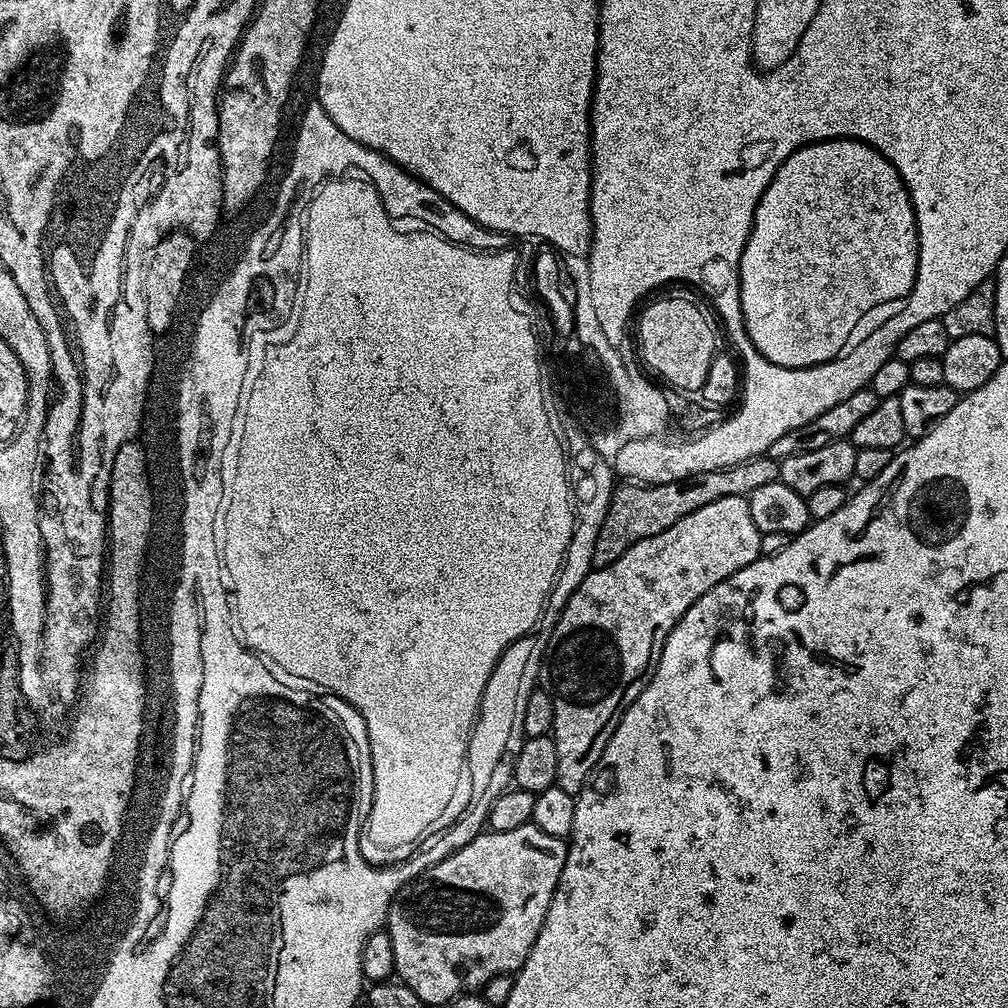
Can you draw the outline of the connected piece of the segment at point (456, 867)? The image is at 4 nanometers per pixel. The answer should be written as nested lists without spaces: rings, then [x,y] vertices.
[[[532,822],[518,826],[518,830],[506,830],[505,832],[481,831],[466,846],[462,846],[457,852],[449,852],[442,862],[438,862],[432,868],[427,868],[420,876],[415,876],[409,884],[401,884],[396,889],[394,898],[388,902],[388,918],[386,931],[389,934],[393,947],[393,966],[398,980],[418,994],[418,998],[426,1006],[443,1006],[446,1002],[457,1000],[465,994],[476,994],[483,989],[490,978],[498,978],[498,974],[515,974],[520,971],[526,962],[534,942],[538,938],[538,930],[542,930],[542,922],[546,918],[546,910],[556,893],[556,887],[560,881],[560,875],[564,869],[564,863],[568,857],[568,845],[563,839],[551,837],[546,831],[536,827]]]

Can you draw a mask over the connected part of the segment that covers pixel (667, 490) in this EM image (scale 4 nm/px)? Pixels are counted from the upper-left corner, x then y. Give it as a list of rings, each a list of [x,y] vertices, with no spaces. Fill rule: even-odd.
[[[767,454],[755,456],[746,462],[738,462],[734,466],[726,466],[722,470],[710,470],[706,474],[693,476],[691,480],[679,480],[676,484],[649,484],[641,486],[636,482],[620,482],[613,487],[612,497],[606,510],[606,518],[598,530],[598,538],[594,542],[592,568],[610,566],[608,560],[618,562],[618,558],[632,544],[650,538],[654,534],[662,534],[662,530],[670,530],[674,522],[686,518],[686,514],[694,514],[694,510],[702,510],[710,502],[718,502],[718,498],[748,497],[758,486],[774,483],[780,479],[780,461],[773,460]]]

